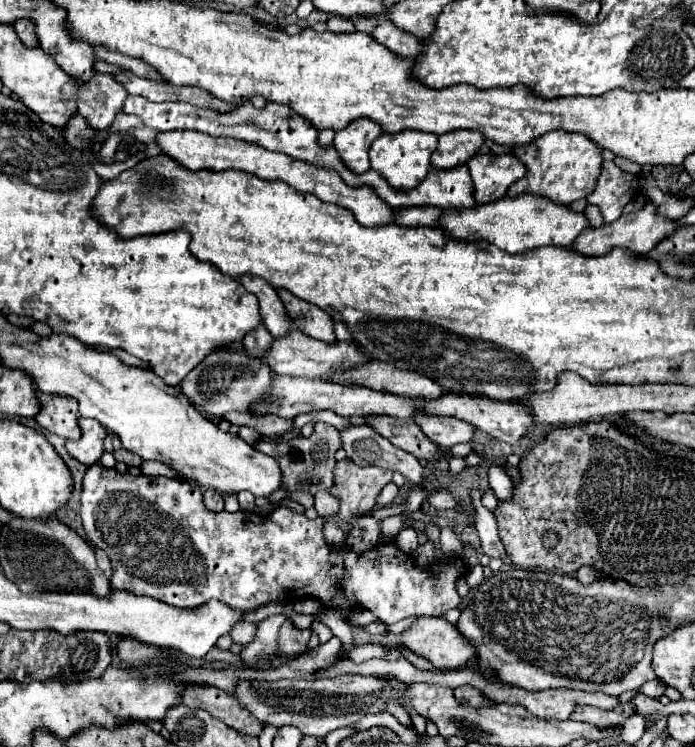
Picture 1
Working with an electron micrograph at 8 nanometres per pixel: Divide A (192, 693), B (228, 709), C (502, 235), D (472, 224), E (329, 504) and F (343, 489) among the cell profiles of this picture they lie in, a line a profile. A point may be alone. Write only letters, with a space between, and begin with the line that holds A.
A B
C D
E
F

